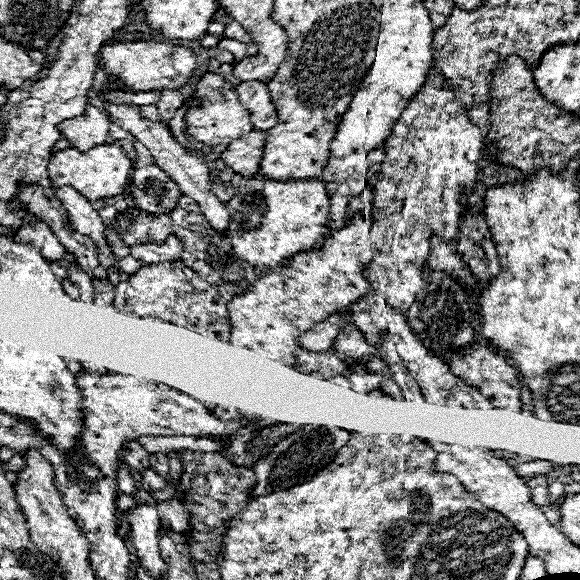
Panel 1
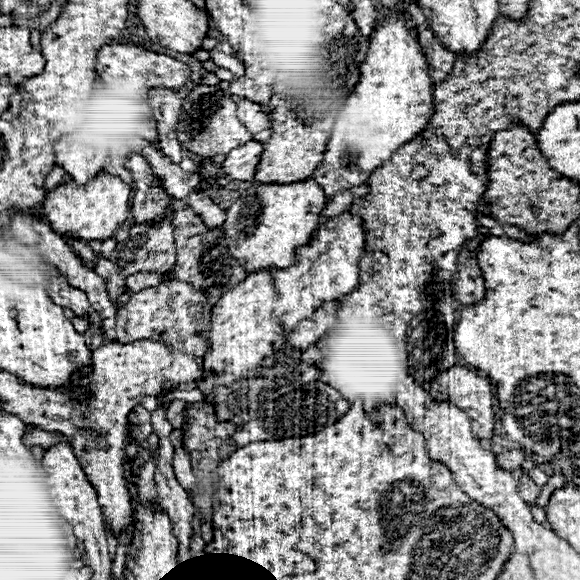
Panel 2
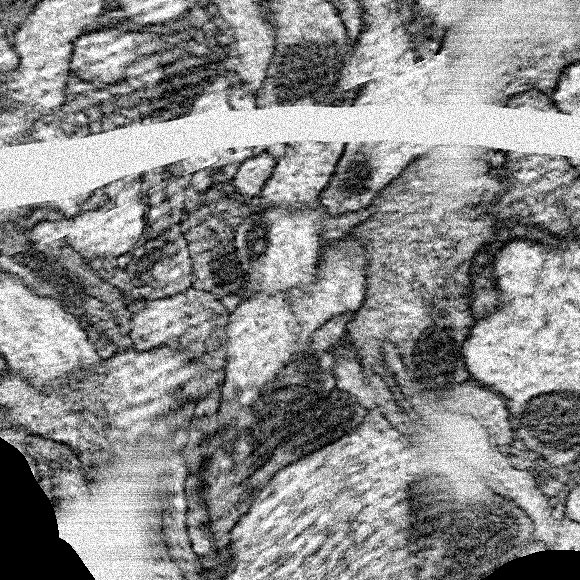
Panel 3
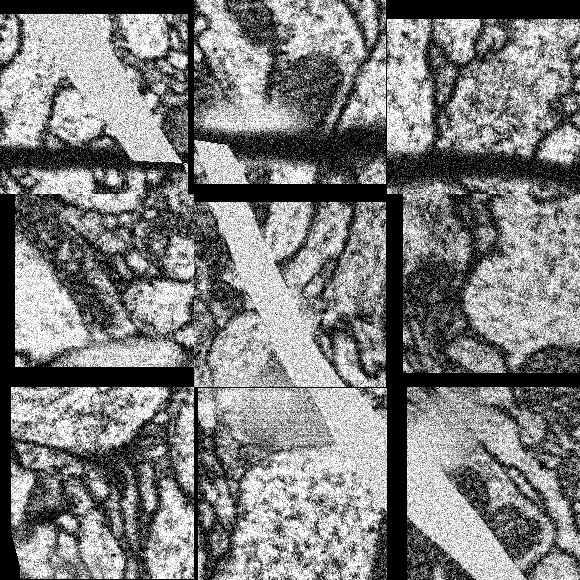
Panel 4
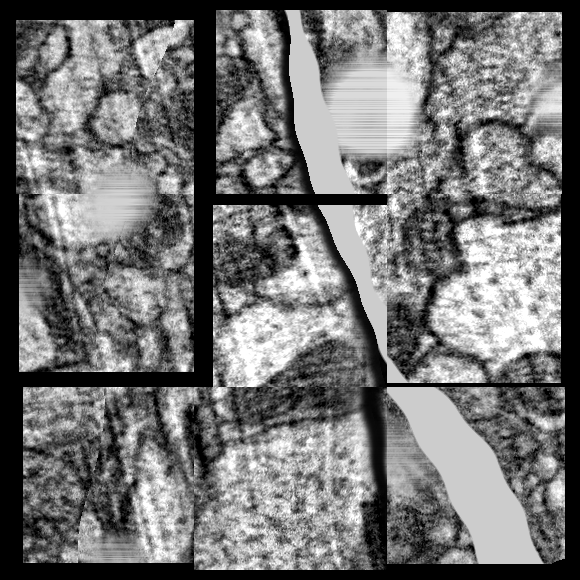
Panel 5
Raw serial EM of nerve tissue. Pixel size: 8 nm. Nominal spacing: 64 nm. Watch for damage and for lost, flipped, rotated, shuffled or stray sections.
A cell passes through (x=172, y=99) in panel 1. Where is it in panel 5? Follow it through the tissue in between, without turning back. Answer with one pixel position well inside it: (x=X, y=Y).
(x=163, y=82)

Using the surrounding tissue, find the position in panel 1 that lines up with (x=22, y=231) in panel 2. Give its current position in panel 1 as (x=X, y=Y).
(x=21, y=188)

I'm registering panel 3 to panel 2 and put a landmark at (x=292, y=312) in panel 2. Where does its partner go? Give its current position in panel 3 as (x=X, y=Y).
(x=306, y=323)

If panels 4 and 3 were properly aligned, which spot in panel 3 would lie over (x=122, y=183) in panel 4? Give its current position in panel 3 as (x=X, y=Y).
(x=164, y=213)

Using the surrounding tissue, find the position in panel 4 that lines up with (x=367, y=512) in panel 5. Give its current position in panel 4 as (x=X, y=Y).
(x=374, y=538)

